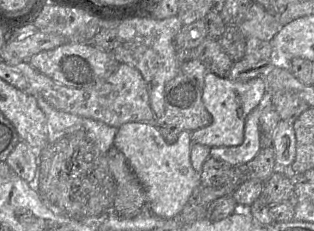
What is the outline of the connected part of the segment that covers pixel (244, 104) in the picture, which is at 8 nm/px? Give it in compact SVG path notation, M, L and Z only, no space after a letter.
M207 71L202 88L202 100L212 116L212 123L191 133L192 142L208 147L234 147L244 140L244 127L247 116L264 100L266 84L263 77L247 82L237 82L222 78Z

